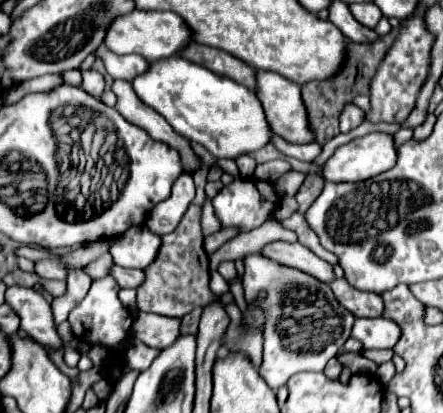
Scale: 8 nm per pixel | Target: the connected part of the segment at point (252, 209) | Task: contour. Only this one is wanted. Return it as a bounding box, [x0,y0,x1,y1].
[212,179,280,233]

